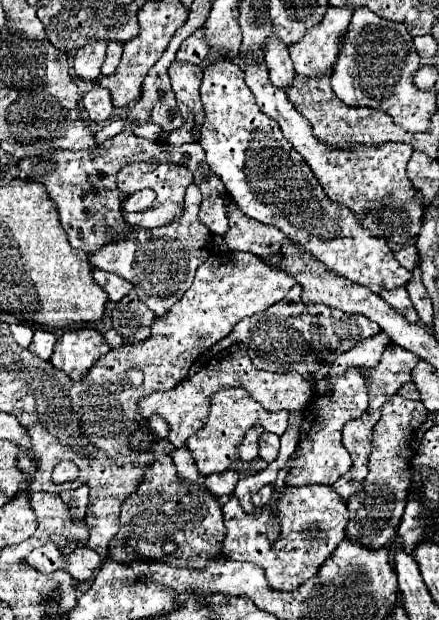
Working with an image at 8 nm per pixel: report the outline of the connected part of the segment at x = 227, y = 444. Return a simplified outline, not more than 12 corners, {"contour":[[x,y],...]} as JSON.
{"contour":[[242,387],[212,393],[206,425],[188,437],[196,467],[222,473],[256,425],[282,435]]}

